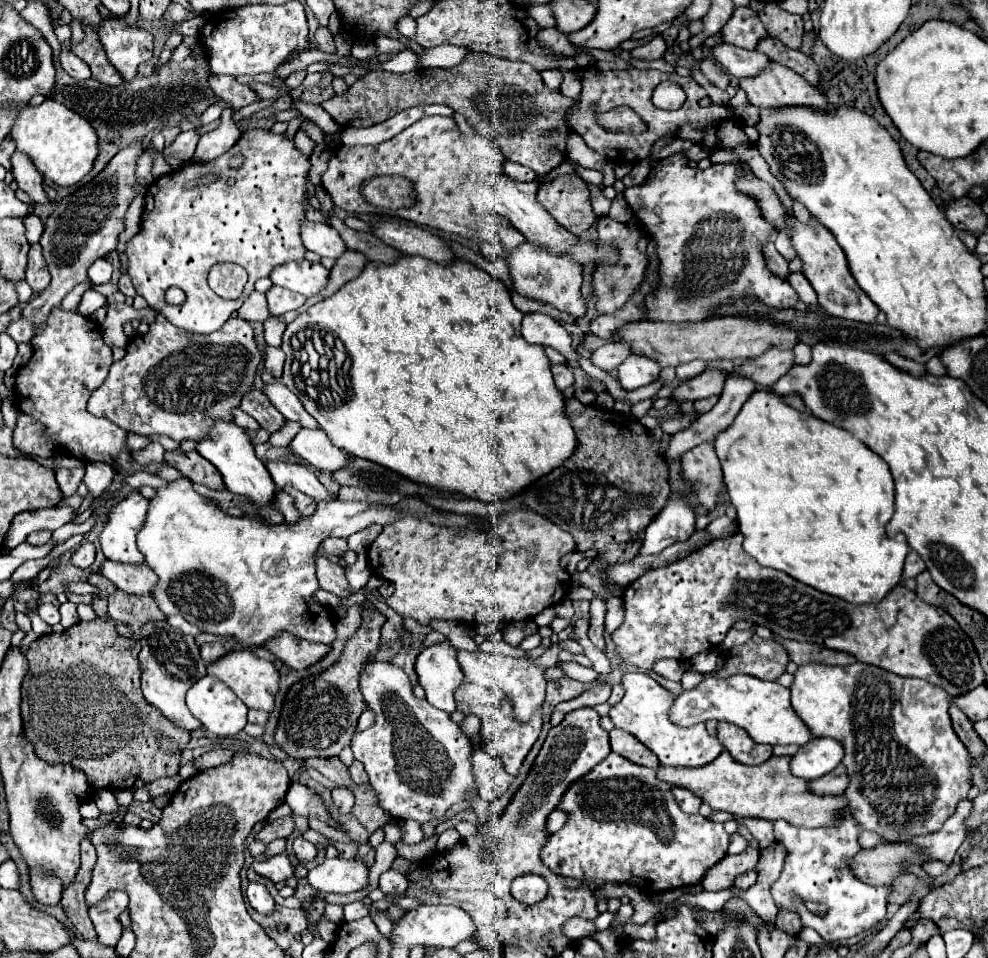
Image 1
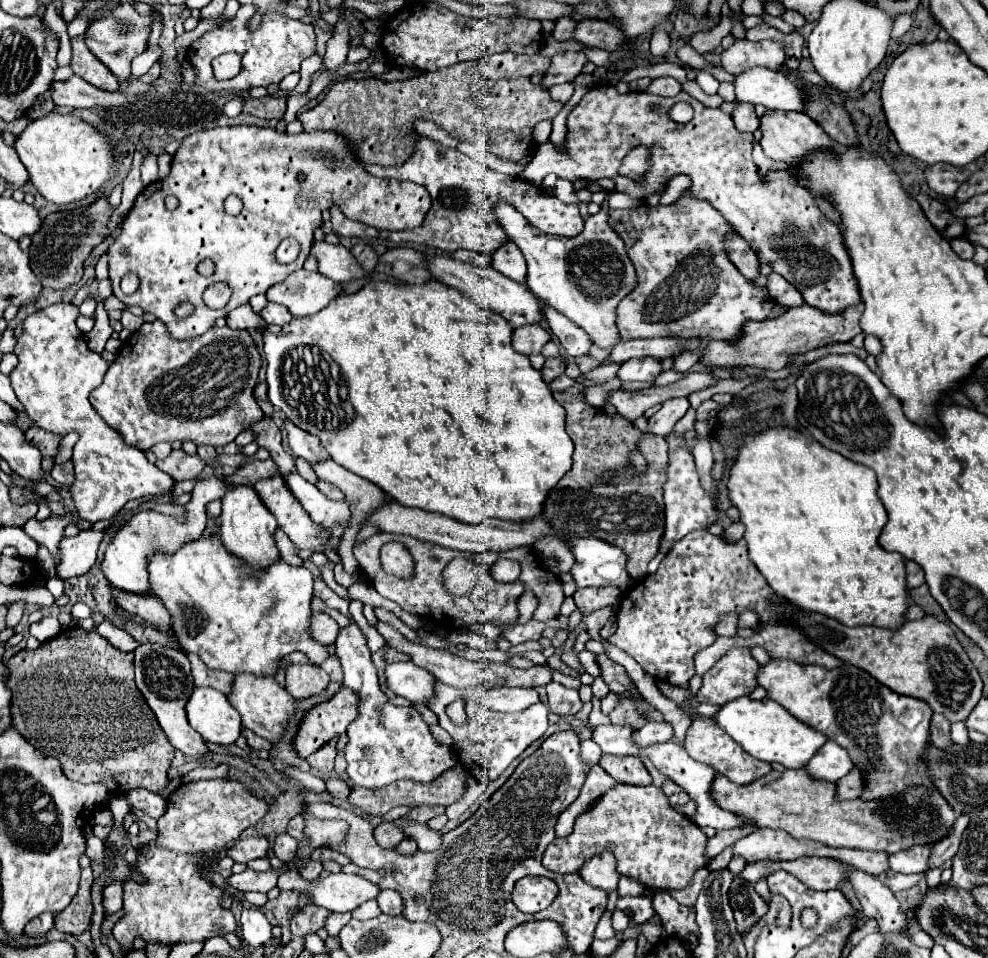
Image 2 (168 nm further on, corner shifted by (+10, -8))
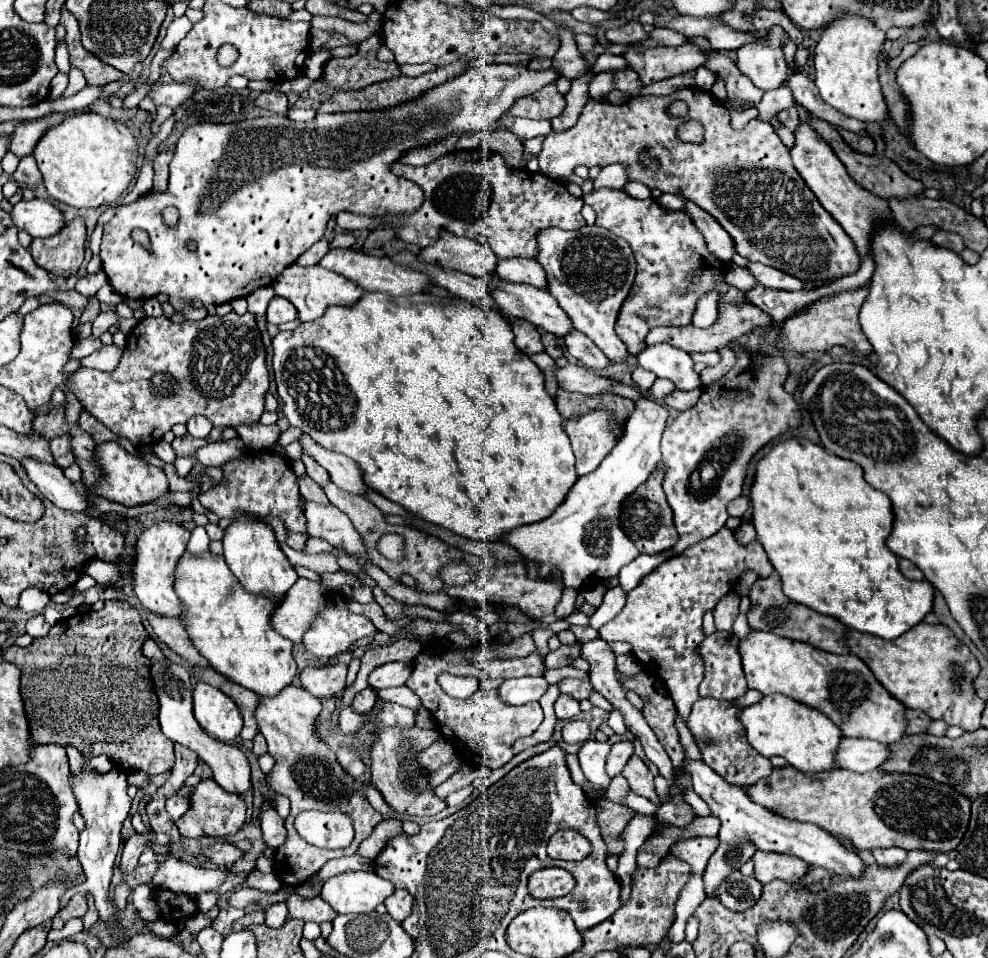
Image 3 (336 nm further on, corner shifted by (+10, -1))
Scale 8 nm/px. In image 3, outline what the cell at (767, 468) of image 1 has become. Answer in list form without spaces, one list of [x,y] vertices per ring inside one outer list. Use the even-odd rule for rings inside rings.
[[[785,439],[777,445],[771,447],[771,451],[759,459],[757,463],[757,469],[755,469],[755,479],[753,479],[753,485],[749,489],[749,499],[751,499],[751,505],[753,505],[753,525],[755,525],[755,531],[757,531],[757,541],[763,545],[769,561],[773,563],[775,571],[779,573],[781,577],[781,585],[783,585],[783,593],[791,599],[791,601],[797,601],[817,613],[823,613],[823,615],[831,615],[831,617],[837,617],[843,625],[851,627],[851,629],[857,629],[857,631],[863,631],[863,633],[871,633],[871,635],[879,635],[883,639],[895,639],[899,635],[903,635],[905,631],[909,631],[913,625],[921,623],[923,617],[931,611],[933,607],[933,587],[927,583],[927,581],[911,581],[907,577],[901,575],[901,571],[897,571],[897,555],[893,551],[887,549],[885,545],[885,539],[887,535],[891,533],[891,525],[893,525],[893,511],[891,511],[891,501],[885,493],[873,489],[871,485],[867,485],[865,477],[863,477],[863,469],[861,465],[853,463],[851,459],[845,461],[833,453],[829,453],[825,447],[809,441],[809,439]]]

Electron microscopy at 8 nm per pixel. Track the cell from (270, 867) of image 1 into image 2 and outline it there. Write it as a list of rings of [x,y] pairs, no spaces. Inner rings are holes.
[[[247,868],[241,874],[231,874],[227,878],[227,884],[233,886],[235,890],[241,892],[263,892],[267,894],[271,888],[275,888],[279,874],[275,870],[267,870],[267,872],[255,872],[251,868]]]

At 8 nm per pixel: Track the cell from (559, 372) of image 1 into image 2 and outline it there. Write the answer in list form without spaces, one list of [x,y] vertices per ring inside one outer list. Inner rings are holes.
[[[557,356],[557,358],[547,358],[541,374],[543,374],[543,380],[547,384],[551,384],[551,380],[555,380],[559,374],[565,372],[565,358],[563,356]]]

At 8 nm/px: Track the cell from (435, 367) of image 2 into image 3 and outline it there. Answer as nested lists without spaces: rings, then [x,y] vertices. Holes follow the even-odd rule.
[[[379,291],[363,293],[361,299],[351,307],[333,305],[315,321],[301,323],[293,331],[279,331],[273,337],[273,373],[275,373],[277,393],[283,401],[283,413],[289,425],[299,427],[315,441],[321,441],[321,445],[325,445],[327,449],[333,449],[353,459],[361,469],[367,487],[403,505],[415,517],[441,525],[457,535],[469,539],[481,539],[481,541],[497,541],[509,529],[537,523],[553,513],[553,509],[565,499],[565,493],[577,479],[571,443],[563,429],[563,419],[555,407],[555,399],[545,391],[541,369],[515,347],[511,325],[501,313],[493,309],[481,309],[469,303],[467,299],[435,297],[431,293],[415,293],[403,299],[393,299]],[[311,349],[315,351],[319,365],[309,367],[311,371],[301,373],[299,367],[295,367],[295,355],[297,359],[303,359]]]

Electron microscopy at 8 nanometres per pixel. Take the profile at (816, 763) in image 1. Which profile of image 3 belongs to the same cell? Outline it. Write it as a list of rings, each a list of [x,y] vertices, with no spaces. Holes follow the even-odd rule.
[[[843,737],[835,753],[835,765],[837,769],[847,769],[853,773],[867,773],[867,771],[877,769],[887,759],[887,755],[889,751],[881,743]]]

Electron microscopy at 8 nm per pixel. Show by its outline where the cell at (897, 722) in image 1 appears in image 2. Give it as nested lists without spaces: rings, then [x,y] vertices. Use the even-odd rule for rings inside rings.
[[[771,658],[765,666],[759,666],[757,682],[767,690],[769,698],[779,702],[787,712],[793,712],[797,720],[849,750],[855,766],[863,770],[867,780],[867,790],[861,798],[901,794],[913,784],[933,788],[933,780],[925,776],[927,766],[921,764],[933,716],[933,710],[923,700],[895,694],[865,670],[849,664],[829,670],[815,664],[803,666],[793,660]]]

